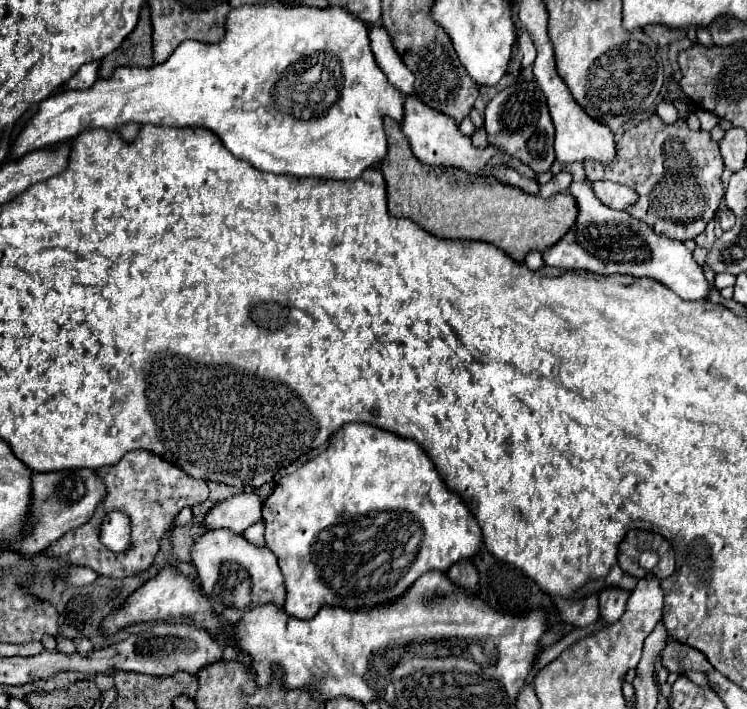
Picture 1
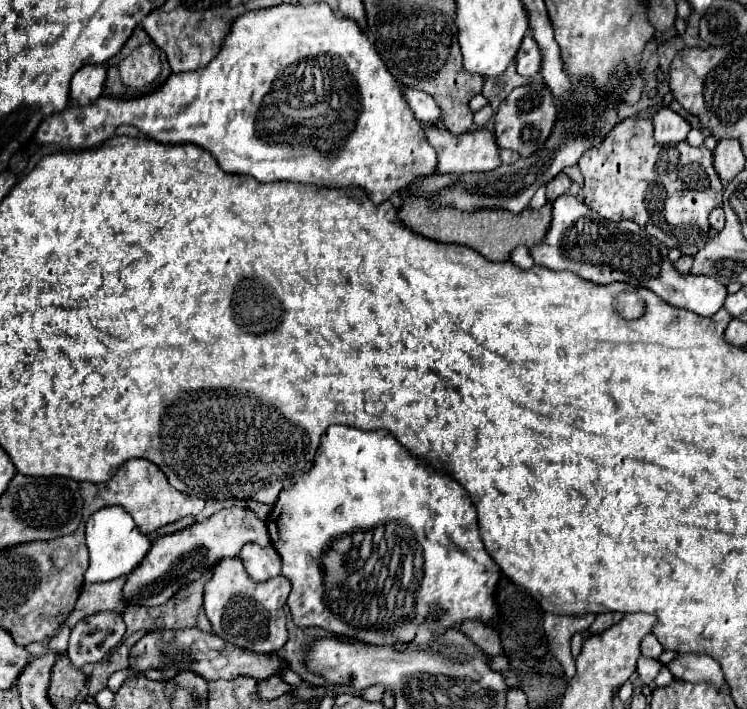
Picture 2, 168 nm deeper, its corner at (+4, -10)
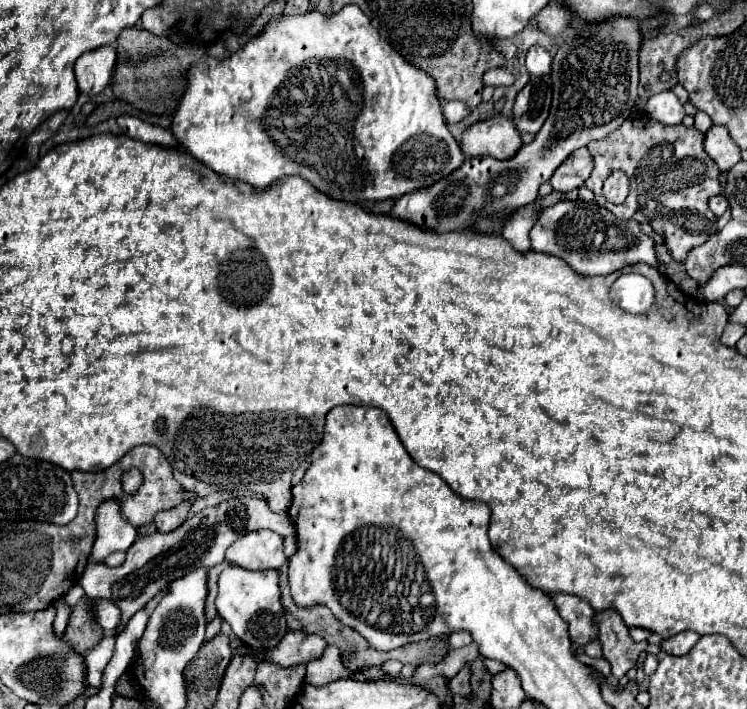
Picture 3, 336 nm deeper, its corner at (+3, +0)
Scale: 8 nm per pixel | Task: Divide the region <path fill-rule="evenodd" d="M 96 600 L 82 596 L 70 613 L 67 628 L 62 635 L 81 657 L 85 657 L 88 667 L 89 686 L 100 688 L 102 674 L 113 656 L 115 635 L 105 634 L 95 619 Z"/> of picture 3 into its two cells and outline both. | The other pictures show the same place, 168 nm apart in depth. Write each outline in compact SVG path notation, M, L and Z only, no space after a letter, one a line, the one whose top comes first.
M87 595L82 596L72 608L67 628L62 635L81 657L86 657L86 653L105 636L95 619L95 603L96 600Z
M105 634L97 646L86 653L85 662L88 667L87 682L89 686L95 686L98 689L102 686L102 674L113 656L114 648L115 635Z

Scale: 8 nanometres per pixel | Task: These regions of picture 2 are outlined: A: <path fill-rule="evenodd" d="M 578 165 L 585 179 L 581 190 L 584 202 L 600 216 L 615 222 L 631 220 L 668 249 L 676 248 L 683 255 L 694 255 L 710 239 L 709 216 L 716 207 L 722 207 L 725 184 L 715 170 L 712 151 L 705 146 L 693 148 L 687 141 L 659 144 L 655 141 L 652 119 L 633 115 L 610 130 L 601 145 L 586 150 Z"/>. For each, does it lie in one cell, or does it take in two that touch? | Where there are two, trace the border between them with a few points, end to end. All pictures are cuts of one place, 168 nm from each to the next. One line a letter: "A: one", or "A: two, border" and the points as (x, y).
A: one

